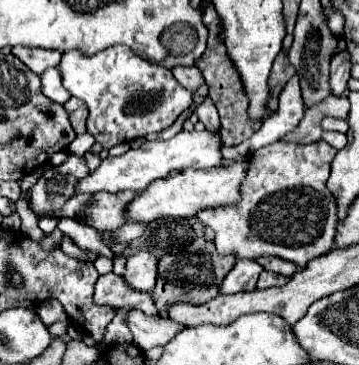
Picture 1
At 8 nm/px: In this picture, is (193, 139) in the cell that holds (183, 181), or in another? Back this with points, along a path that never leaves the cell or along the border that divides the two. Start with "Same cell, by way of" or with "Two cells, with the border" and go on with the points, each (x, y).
Two cells, with the border (181, 171), (187, 170), (188, 168), (208, 169), (213, 168), (214, 166), (218, 166)

